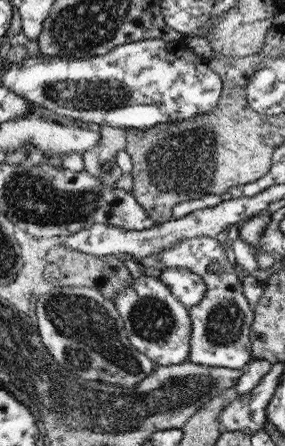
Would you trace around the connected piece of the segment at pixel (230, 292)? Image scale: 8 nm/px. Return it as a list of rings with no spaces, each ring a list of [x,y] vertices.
[[[202,235],[193,239],[180,239],[154,256],[163,262],[163,267],[196,272],[208,286],[205,299],[189,308],[193,330],[191,354],[187,361],[203,366],[245,369],[253,361],[251,331],[255,311],[241,293],[241,281],[235,273],[235,267],[231,269],[223,247],[211,236]]]

